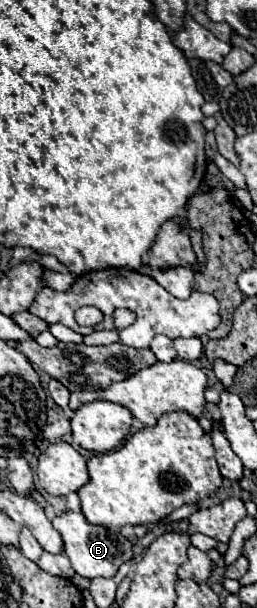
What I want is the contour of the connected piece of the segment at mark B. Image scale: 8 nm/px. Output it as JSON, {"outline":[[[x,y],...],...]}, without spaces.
{"outline":[[[66,511],[58,517],[52,519],[52,525],[54,529],[62,535],[62,541],[64,541],[64,553],[66,557],[70,559],[74,571],[82,577],[88,577],[88,579],[94,579],[94,577],[112,577],[118,567],[132,559],[132,543],[122,537],[122,533],[118,529],[106,529],[106,527],[100,527],[100,525],[90,525],[82,513],[72,513],[72,511]]]}

